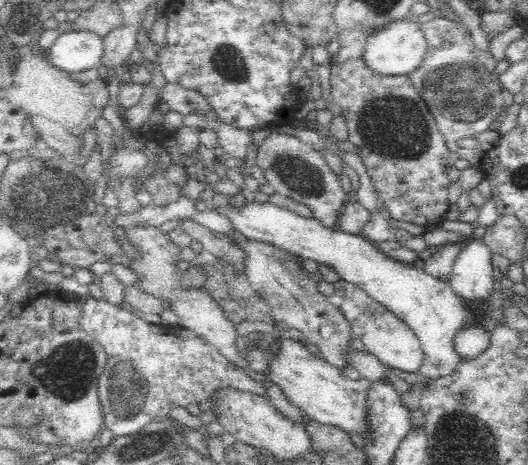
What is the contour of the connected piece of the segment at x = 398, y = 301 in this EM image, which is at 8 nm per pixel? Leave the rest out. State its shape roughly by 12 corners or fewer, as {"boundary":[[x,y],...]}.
{"boundary":[[270,201],[214,209],[249,240],[313,259],[415,333],[425,381],[460,365],[453,337],[474,312],[448,282],[387,257],[362,234]]}

